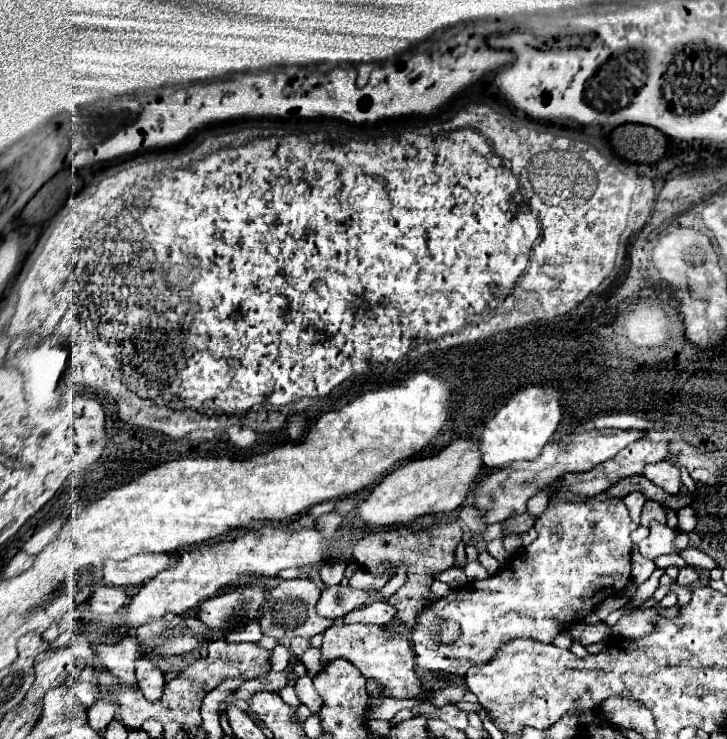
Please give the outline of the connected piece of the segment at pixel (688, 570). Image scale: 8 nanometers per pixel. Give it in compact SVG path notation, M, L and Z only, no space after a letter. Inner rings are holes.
M685 565L683 569L679 569L679 577L677 577L677 585L691 585L693 581L697 581L701 575L695 567Z

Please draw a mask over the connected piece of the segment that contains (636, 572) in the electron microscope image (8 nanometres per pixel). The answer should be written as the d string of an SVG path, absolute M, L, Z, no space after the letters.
M633 553L631 557L631 563L633 563L633 571L631 571L631 577L635 583L643 583L653 571L655 571L655 563L645 559L643 555L639 553Z

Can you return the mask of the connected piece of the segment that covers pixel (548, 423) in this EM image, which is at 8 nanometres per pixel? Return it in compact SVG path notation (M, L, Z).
M525 387L511 395L511 399L485 423L481 433L481 453L489 469L507 467L513 461L533 461L539 457L543 445L551 439L563 419L559 391L545 387Z

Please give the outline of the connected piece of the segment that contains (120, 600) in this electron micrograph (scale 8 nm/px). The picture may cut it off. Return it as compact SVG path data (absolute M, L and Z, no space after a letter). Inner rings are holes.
M99 585L95 593L91 595L91 599L87 601L87 605L97 615L111 615L111 613L121 611L125 607L125 601L127 601L125 589L113 589L109 585Z

